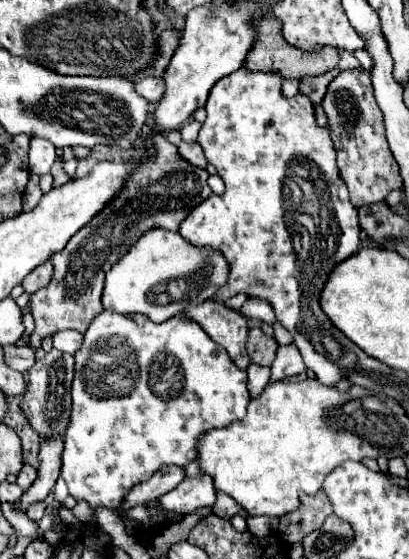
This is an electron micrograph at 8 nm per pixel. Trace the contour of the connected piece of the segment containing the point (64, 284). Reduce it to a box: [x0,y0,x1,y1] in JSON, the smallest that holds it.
[28,135,212,349]

